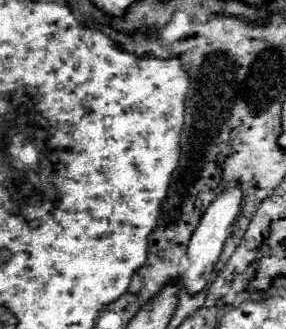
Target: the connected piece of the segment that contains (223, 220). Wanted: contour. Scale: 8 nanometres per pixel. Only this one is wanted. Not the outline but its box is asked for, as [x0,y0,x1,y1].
[180,187,242,295]

